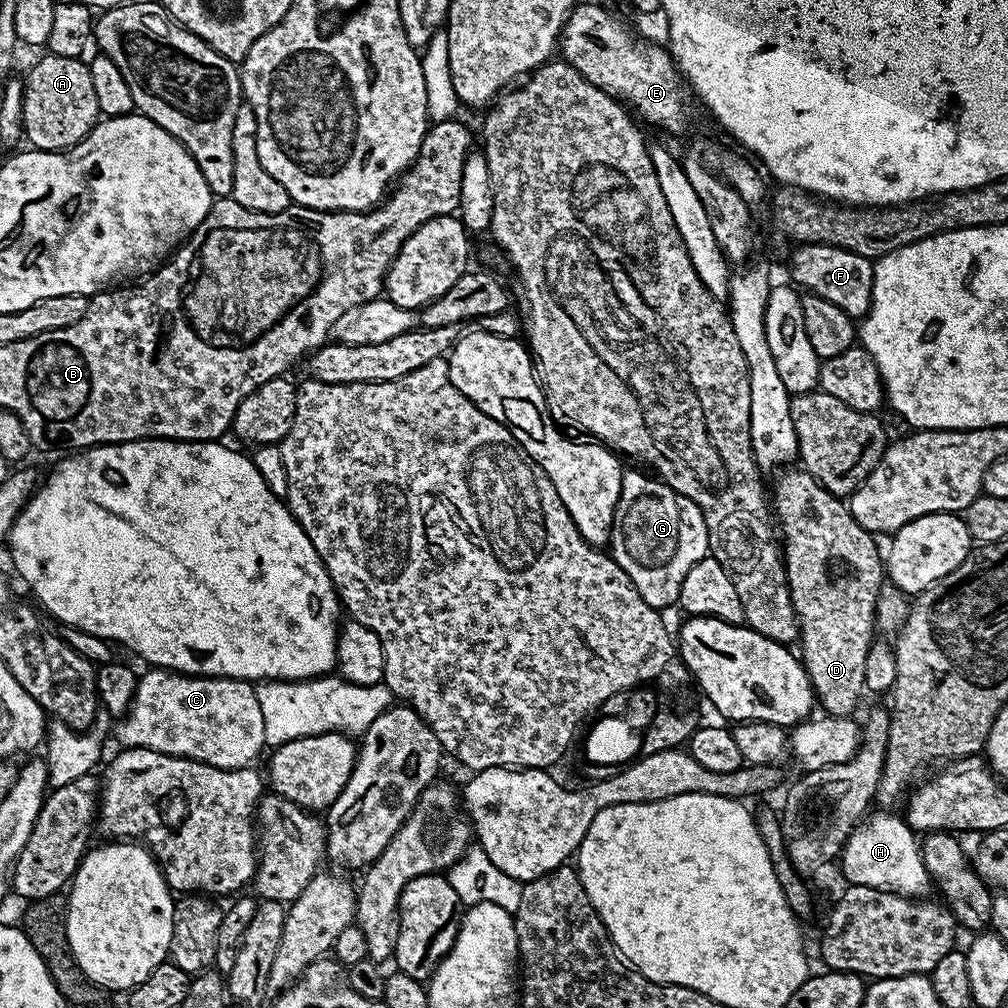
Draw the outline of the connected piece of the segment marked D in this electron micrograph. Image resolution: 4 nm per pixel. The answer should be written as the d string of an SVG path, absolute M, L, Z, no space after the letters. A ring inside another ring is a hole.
M797 470L797 472L785 471L780 481L776 484L776 500L774 496L774 516L778 521L779 531L782 533L782 556L785 569L788 573L788 589L790 590L790 598L792 605L796 611L796 622L800 625L800 639L798 648L804 651L802 653L802 663L808 673L809 681L812 683L812 689L815 692L815 699L818 701L819 707L823 709L829 716L834 717L851 717L852 713L862 694L865 693L865 667L866 654L869 653L869 646L873 644L876 635L876 608L877 598L880 597L881 586L886 578L886 568L884 558L880 549L875 542L877 540L873 533L865 530L860 526L857 520L848 510L847 503L838 496L830 494L830 490L826 490L809 472Z

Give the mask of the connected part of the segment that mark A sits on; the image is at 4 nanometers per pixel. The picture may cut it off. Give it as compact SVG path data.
M44 54L44 57L29 70L28 77L23 77L22 83L24 134L27 143L32 143L29 145L33 149L41 152L63 152L73 148L101 119L90 70L83 59Z

